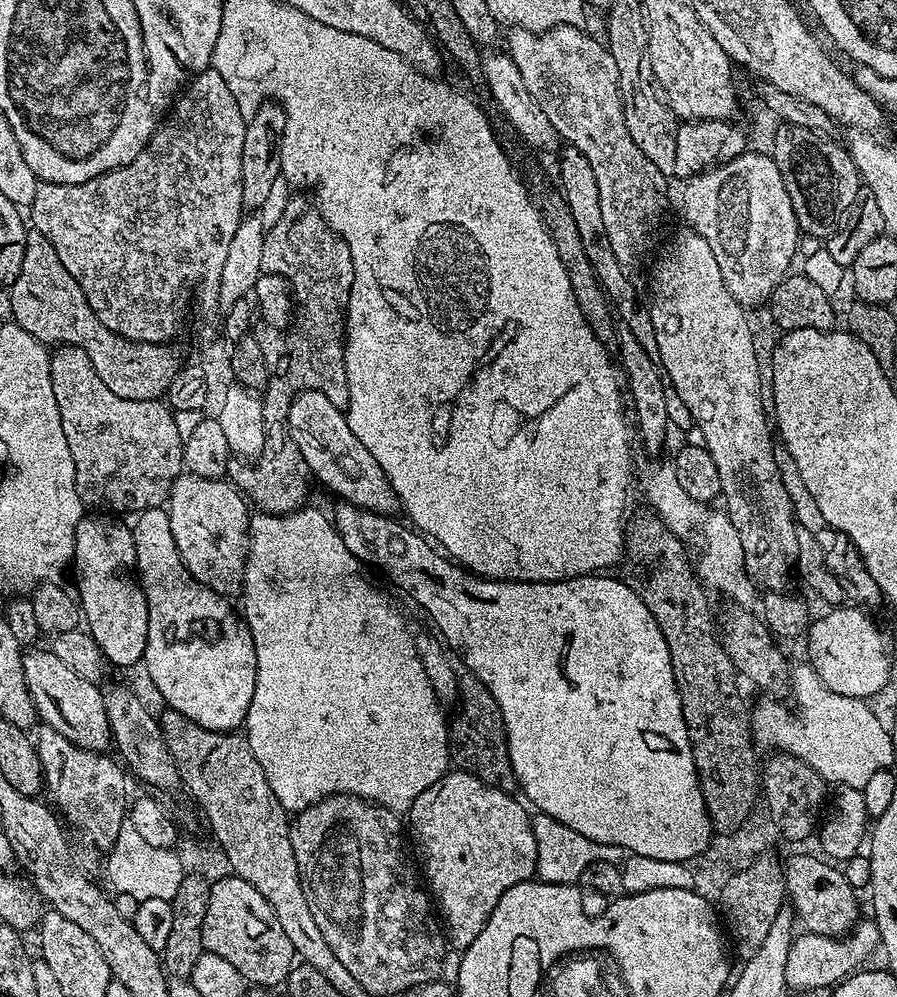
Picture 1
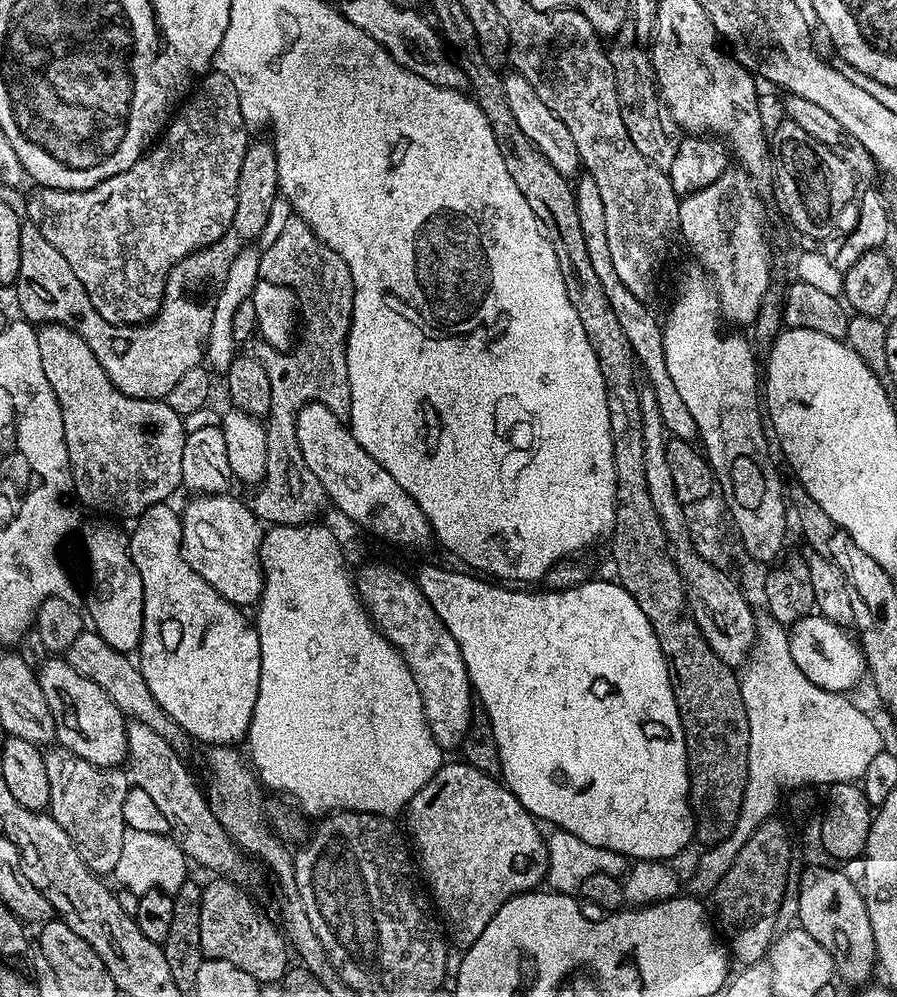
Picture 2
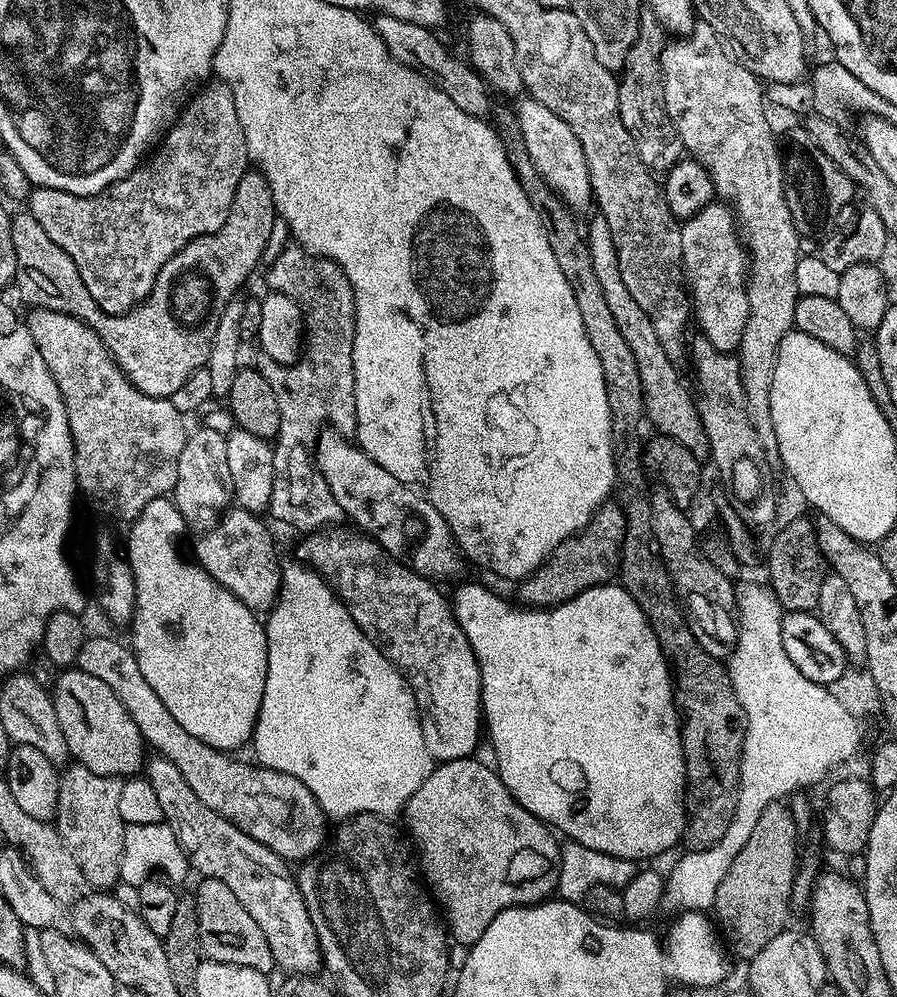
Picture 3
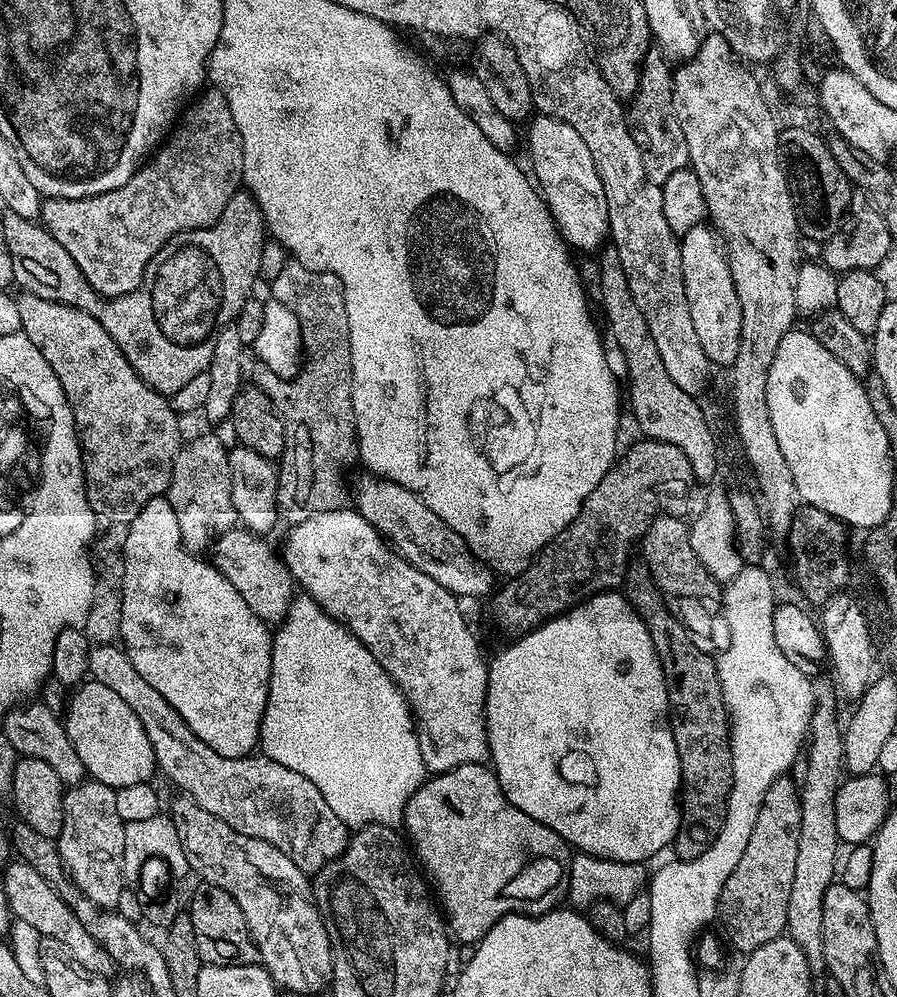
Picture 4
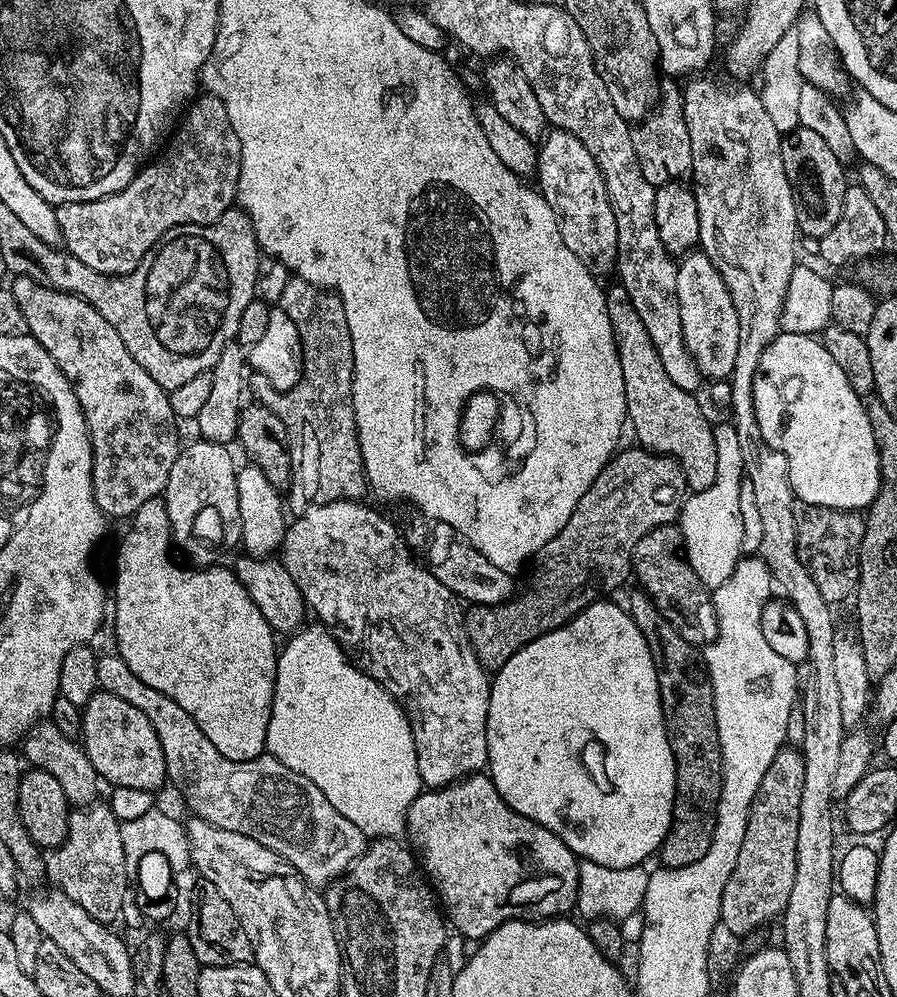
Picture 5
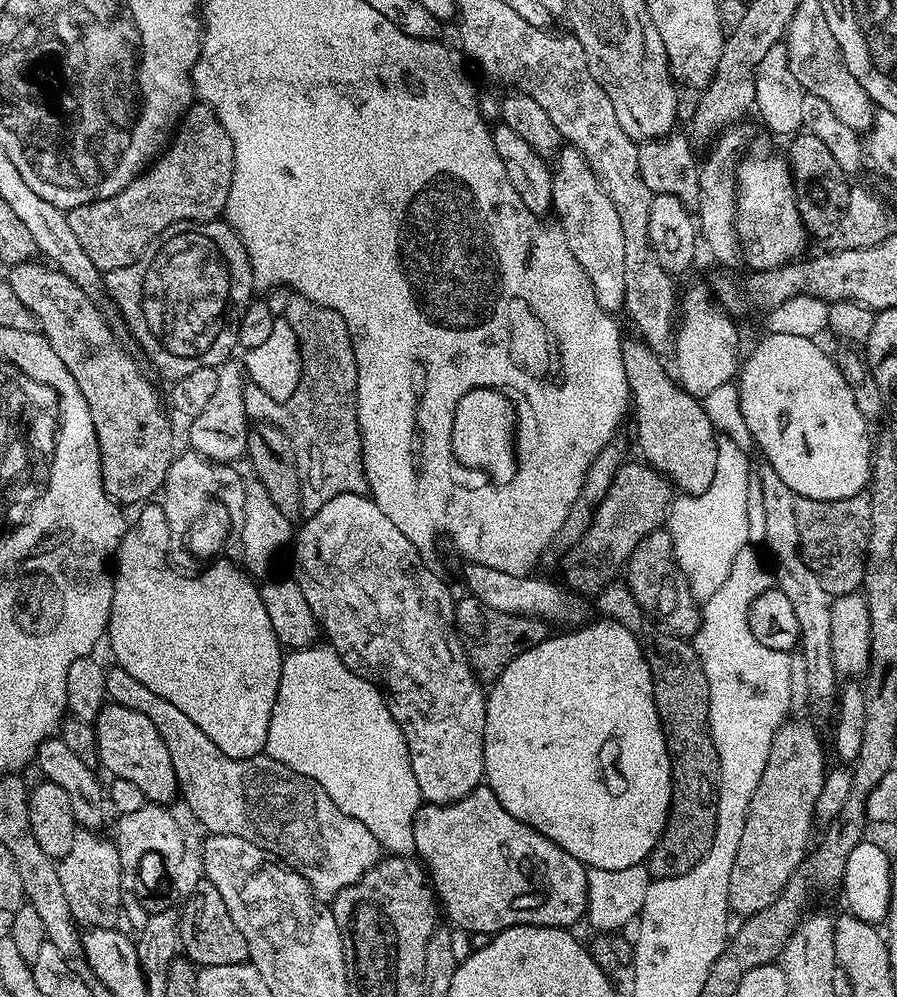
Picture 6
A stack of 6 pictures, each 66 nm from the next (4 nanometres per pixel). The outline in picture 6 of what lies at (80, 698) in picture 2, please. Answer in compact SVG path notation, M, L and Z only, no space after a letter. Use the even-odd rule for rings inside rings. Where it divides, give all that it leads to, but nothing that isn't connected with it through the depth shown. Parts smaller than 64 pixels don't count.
M108 702L98 714L94 727L103 770L113 772L111 775L115 779L134 782L134 786L142 790L145 801L168 806L172 799L177 799L178 785L170 750L166 750L162 734L158 734L154 722L150 722L146 714L138 714L138 710L130 710L130 706Z

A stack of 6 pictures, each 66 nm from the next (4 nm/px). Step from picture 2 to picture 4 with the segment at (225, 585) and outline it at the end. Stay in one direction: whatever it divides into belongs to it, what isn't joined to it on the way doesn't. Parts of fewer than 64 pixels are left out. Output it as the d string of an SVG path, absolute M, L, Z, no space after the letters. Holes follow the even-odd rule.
M233 526L217 535L211 545L211 563L242 594L242 599L258 618L265 622L279 622L290 610L294 599L294 581L290 570L284 565L281 553L267 544L263 535L249 532L243 526Z

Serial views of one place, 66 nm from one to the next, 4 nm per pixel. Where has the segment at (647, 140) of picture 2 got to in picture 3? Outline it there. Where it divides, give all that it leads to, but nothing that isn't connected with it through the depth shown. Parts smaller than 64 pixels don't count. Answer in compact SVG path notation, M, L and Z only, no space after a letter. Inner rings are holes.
M645 27L634 42L624 67L618 76L618 110L622 118L622 126L630 130L636 143L638 154L648 171L653 174L666 174L682 159L684 143L678 138L670 118L666 114L664 101L664 79L660 69L660 50L662 32L659 27Z

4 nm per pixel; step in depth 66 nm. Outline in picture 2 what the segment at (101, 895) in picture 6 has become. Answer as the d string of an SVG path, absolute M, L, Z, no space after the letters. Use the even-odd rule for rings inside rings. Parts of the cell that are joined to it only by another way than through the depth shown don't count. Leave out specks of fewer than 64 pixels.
M52 746L44 752L44 761L46 762L46 775L50 777L50 802L47 811L70 834L70 842L78 850L82 862L97 876L104 878L115 873L118 866L118 857L122 854L122 838L124 837L124 819L122 818L122 806L126 803L126 794L130 787L130 777L127 771L120 768L99 768L86 758L78 758L70 750L59 746Z

